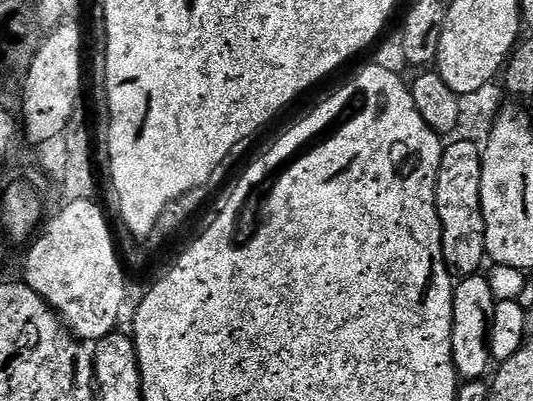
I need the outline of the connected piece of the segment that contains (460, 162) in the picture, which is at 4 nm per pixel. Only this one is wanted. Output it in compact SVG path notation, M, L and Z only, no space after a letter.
M454 140L443 147L436 182L436 206L442 227L442 253L446 267L455 277L475 275L487 259L486 227L480 198L482 148L470 140Z

